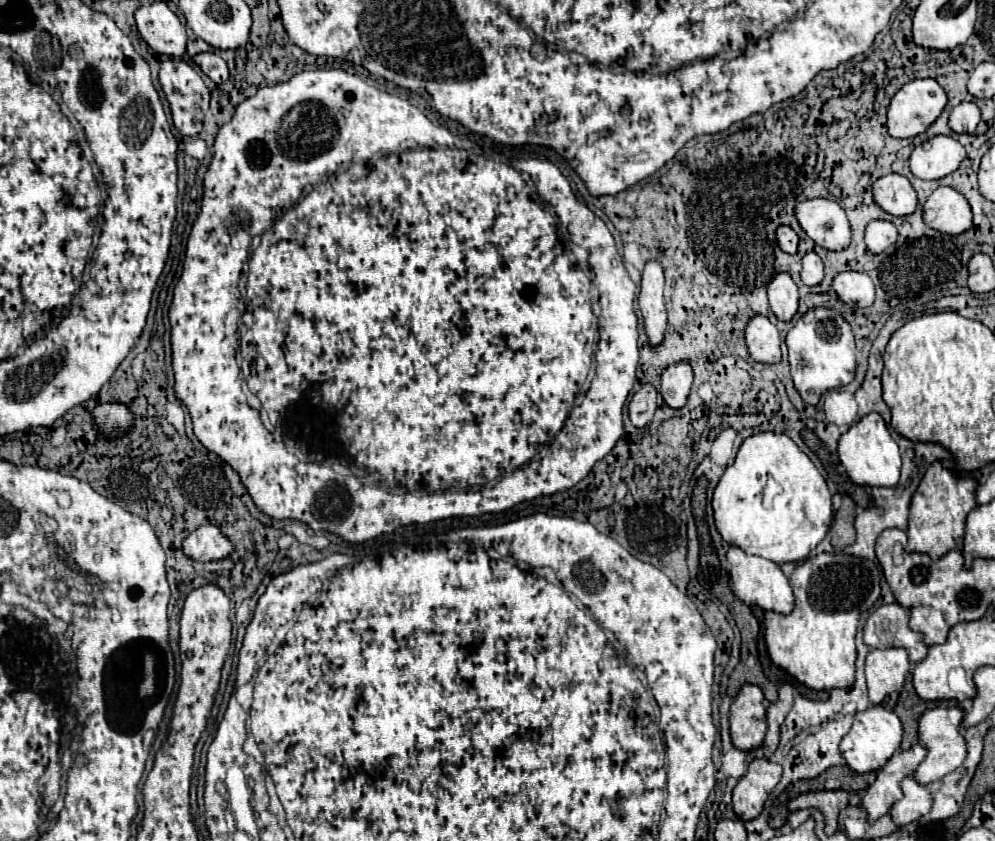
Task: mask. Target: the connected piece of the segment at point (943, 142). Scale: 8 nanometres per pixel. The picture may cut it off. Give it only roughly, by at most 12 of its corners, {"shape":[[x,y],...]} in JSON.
{"shape":[[947,135],[915,147],[911,173],[941,179],[961,165],[965,149]]}

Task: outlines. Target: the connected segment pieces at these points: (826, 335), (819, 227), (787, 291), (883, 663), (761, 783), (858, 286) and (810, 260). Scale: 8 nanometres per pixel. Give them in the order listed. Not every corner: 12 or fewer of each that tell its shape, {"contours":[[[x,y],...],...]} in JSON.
{"contours":[[[807,311],[785,337],[805,403],[849,385],[855,339],[845,317]],[[829,199],[795,207],[803,231],[825,249],[851,241],[845,211]],[[791,275],[769,283],[769,305],[779,321],[797,313],[799,291]],[[903,649],[865,661],[869,701],[895,701],[909,665]],[[753,759],[733,789],[741,821],[761,813],[779,783],[781,765]],[[839,273],[831,281],[837,297],[869,307],[875,287],[867,273]],[[807,251],[801,281],[819,285],[823,279],[823,261],[815,251]]]}

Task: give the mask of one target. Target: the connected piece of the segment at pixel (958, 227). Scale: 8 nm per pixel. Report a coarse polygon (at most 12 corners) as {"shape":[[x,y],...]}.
{"shape":[[937,187],[923,205],[931,229],[959,235],[973,225],[967,199]]}

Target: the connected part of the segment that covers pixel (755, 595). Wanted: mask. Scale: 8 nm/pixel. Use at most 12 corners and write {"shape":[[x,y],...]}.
{"shape":[[739,547],[727,551],[735,595],[765,611],[791,613],[781,567]]}

